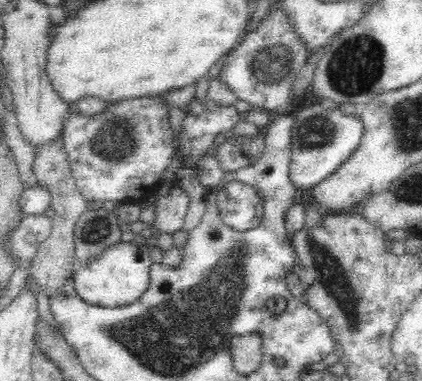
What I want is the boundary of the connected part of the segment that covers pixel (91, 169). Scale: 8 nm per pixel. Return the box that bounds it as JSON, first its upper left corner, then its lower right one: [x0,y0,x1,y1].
[61,96,172,203]

